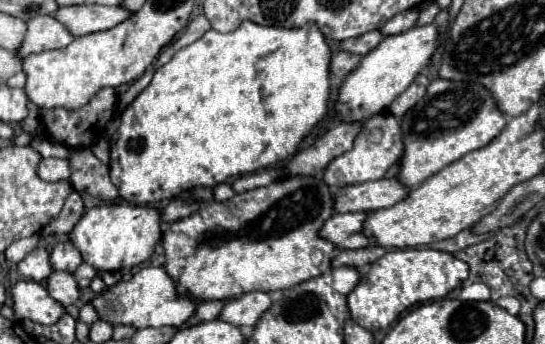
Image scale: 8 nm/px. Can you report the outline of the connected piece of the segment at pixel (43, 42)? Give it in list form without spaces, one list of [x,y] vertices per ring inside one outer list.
[[[36,16],[28,22],[28,32],[24,38],[24,46],[18,56],[26,58],[34,52],[44,52],[52,48],[64,48],[74,40],[70,30],[60,24],[54,16]]]

